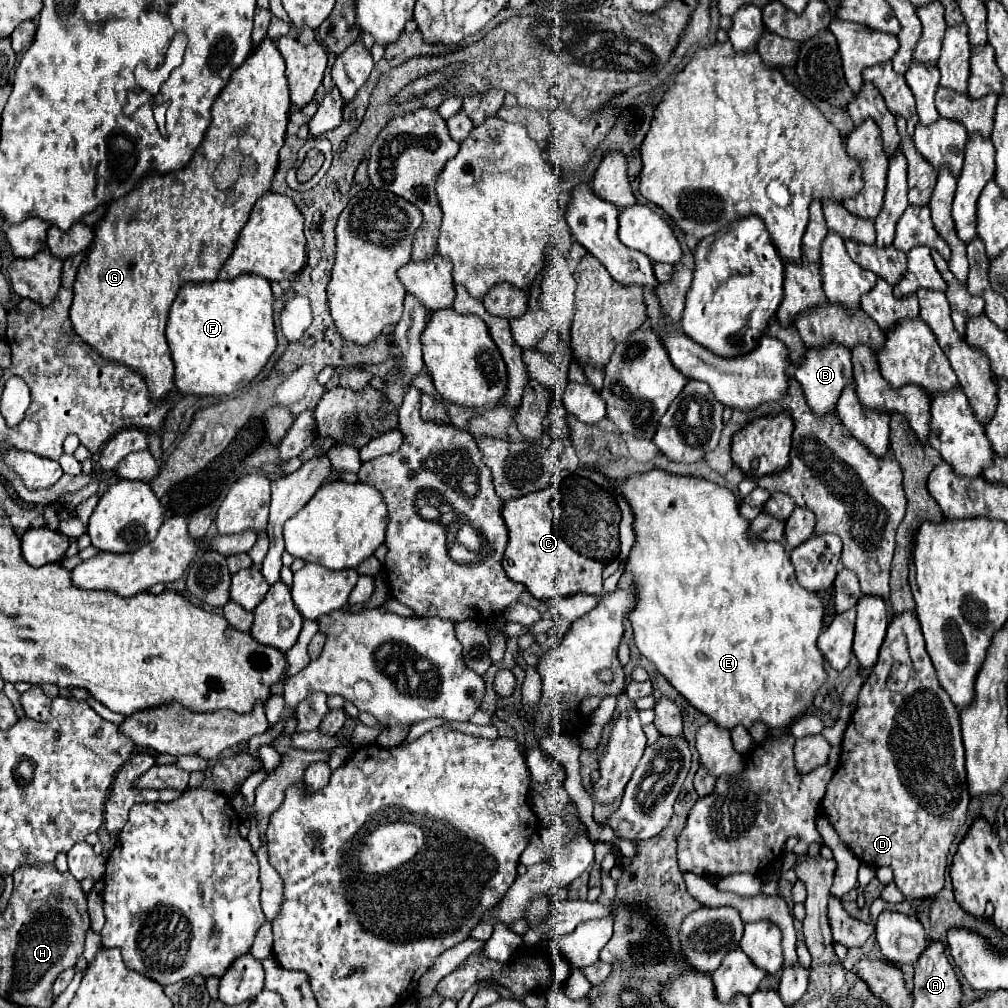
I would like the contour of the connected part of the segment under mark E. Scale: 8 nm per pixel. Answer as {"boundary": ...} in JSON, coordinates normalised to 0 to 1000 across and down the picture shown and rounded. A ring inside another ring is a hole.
{"boundary":[[[644,467],[640,471],[632,471],[628,475],[622,475],[618,481],[612,481],[616,489],[620,489],[622,497],[628,501],[628,509],[632,513],[632,541],[628,543],[628,549],[624,551],[622,568],[626,570],[628,580],[632,582],[632,600],[626,608],[626,620],[630,626],[630,640],[638,652],[642,652],[652,666],[703,715],[707,715],[715,723],[729,723],[731,719],[737,719],[739,723],[745,723],[749,717],[757,717],[761,723],[769,721],[781,721],[785,715],[793,713],[803,705],[807,699],[807,693],[811,686],[820,678],[820,666],[818,666],[818,654],[813,648],[809,636],[816,622],[816,598],[813,592],[801,584],[797,584],[791,578],[789,564],[785,561],[783,549],[777,539],[765,539],[765,537],[751,537],[741,531],[743,517],[739,517],[733,511],[733,497],[727,487],[717,485],[705,477],[689,475],[689,473],[672,473],[660,467]]]}

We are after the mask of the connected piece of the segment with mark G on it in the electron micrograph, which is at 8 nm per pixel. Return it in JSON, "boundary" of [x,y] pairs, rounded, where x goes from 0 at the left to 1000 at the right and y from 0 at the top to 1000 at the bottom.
{"boundary":[[[263,37],[259,47],[245,57],[243,64],[231,70],[229,80],[211,102],[211,120],[189,162],[176,172],[144,174],[136,188],[108,203],[104,217],[94,223],[90,249],[86,251],[84,261],[80,261],[72,285],[70,320],[80,338],[94,346],[102,356],[140,370],[152,400],[168,396],[174,386],[174,366],[164,336],[166,311],[184,281],[215,277],[219,265],[233,247],[251,203],[269,189],[271,174],[277,164],[275,152],[283,142],[287,106],[283,61],[275,51],[273,41]]]}

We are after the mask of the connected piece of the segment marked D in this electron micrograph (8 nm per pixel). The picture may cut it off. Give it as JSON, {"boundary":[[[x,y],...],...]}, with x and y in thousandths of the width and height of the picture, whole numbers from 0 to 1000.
{"boundary":[[[896,608],[882,618],[872,654],[860,672],[842,713],[834,737],[832,759],[813,803],[822,813],[822,818],[826,818],[834,836],[850,852],[864,860],[884,860],[886,874],[898,892],[920,892],[936,882],[939,846],[945,828],[957,816],[959,799],[961,785],[951,705],[943,699],[941,689],[930,676],[910,612],[906,608]]]}

